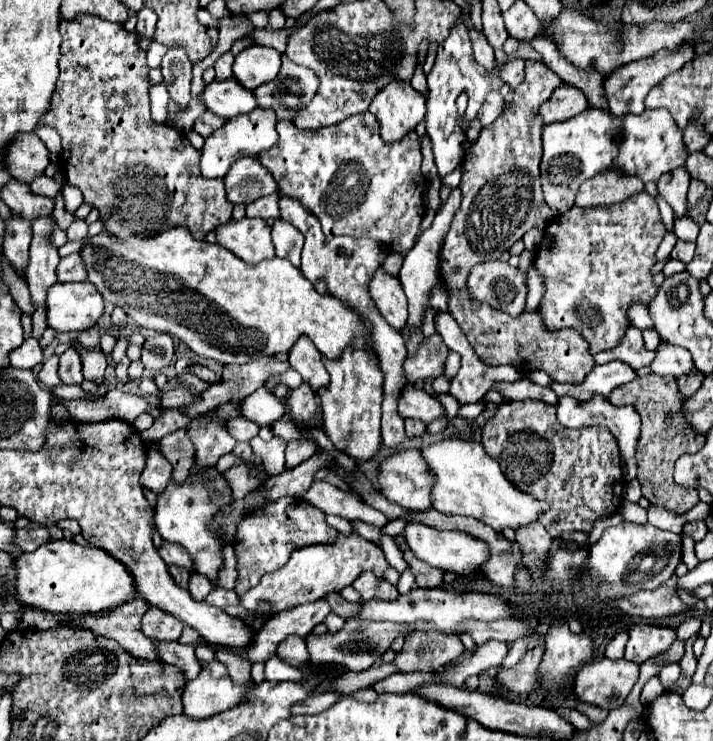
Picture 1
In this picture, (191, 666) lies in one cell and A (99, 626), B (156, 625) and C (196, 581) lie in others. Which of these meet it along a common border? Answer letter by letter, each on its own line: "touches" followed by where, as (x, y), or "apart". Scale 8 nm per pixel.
A: touches (156, 649)
B: touches (165, 641)
C: apart

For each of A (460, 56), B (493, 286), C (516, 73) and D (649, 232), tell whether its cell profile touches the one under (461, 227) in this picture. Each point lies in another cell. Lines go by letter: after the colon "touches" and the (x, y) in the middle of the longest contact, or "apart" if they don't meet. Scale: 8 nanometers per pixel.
A: touches (465, 154)
B: touches (485, 301)
C: touches (524, 76)
D: touches (564, 328)

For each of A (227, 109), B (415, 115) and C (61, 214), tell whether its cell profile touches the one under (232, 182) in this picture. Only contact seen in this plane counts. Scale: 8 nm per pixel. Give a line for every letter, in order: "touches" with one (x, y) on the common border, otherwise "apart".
A: apart
B: apart
C: apart

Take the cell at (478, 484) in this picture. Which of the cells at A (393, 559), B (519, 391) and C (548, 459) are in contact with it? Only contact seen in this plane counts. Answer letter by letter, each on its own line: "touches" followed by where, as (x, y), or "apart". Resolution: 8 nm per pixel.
A: apart
B: apart
C: touches (513, 485)

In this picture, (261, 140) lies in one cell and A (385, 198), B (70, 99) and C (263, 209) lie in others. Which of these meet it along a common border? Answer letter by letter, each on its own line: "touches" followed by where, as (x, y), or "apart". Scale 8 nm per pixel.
A: touches (276, 140)
B: touches (200, 170)
C: apart

